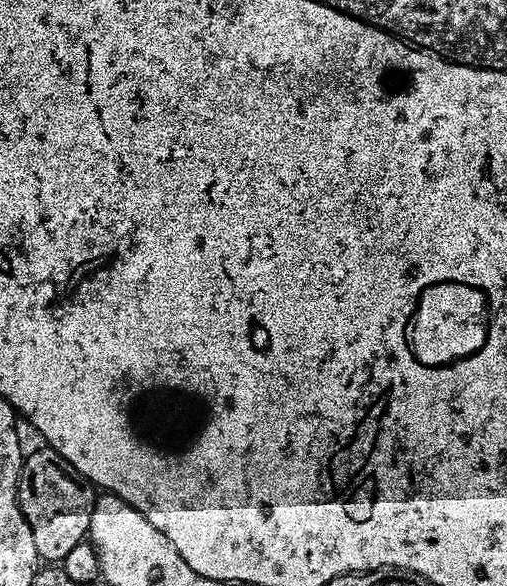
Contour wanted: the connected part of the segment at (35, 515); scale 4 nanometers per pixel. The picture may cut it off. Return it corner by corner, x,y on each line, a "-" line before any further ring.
40,449
34,454
24,455
17,485
17,499
31,528
38,559
45,564
60,564
67,552
75,548
75,544
86,541
91,512
99,494
92,482
86,480
70,462
63,460
58,450

